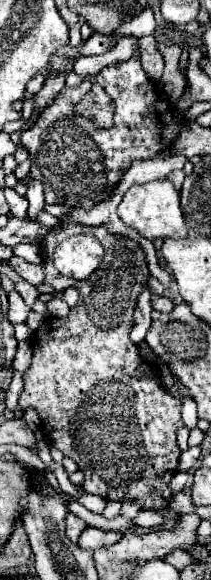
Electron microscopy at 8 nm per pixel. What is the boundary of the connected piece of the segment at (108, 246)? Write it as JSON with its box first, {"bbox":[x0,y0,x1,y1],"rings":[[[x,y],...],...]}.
{"bbox":[20,225,184,509],"rings":[[[106,225],[88,227],[86,233],[94,233],[104,245],[104,259],[92,277],[78,281],[62,277],[52,267],[52,253],[60,241],[58,233],[52,233],[44,241],[44,263],[46,279],[55,291],[68,287],[80,289],[80,301],[66,317],[48,317],[38,329],[38,341],[32,345],[32,361],[24,375],[24,391],[20,395],[20,409],[36,409],[42,429],[50,443],[60,449],[66,457],[78,463],[84,473],[82,489],[92,495],[100,495],[108,501],[136,499],[142,509],[162,509],[170,503],[168,483],[178,467],[180,447],[176,443],[176,431],[184,425],[180,417],[180,401],[162,389],[160,381],[154,379],[156,367],[144,363],[138,355],[138,347],[128,339],[132,327],[132,313],[136,309],[138,295],[146,289],[150,271],[146,265],[144,251],[138,243],[124,239],[124,235],[108,233]]]}

